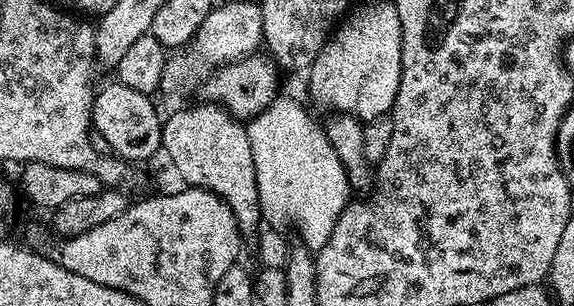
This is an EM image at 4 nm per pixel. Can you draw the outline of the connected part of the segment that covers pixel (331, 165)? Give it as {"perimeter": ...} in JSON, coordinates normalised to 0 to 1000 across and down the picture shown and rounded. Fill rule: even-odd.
{"perimeter":[[[477,314],[474,343],[456,356],[432,399],[434,461],[455,480],[462,435],[476,435],[469,461],[483,474],[469,500],[469,542],[460,533],[448,546],[448,621],[455,667],[455,706],[463,725],[476,729],[490,657],[524,644],[524,742],[530,791],[542,807],[571,797],[580,745],[596,719],[594,693],[608,657],[611,608],[608,572],[594,510],[573,471],[564,418],[552,412],[535,373],[517,346],[510,317]]]}

